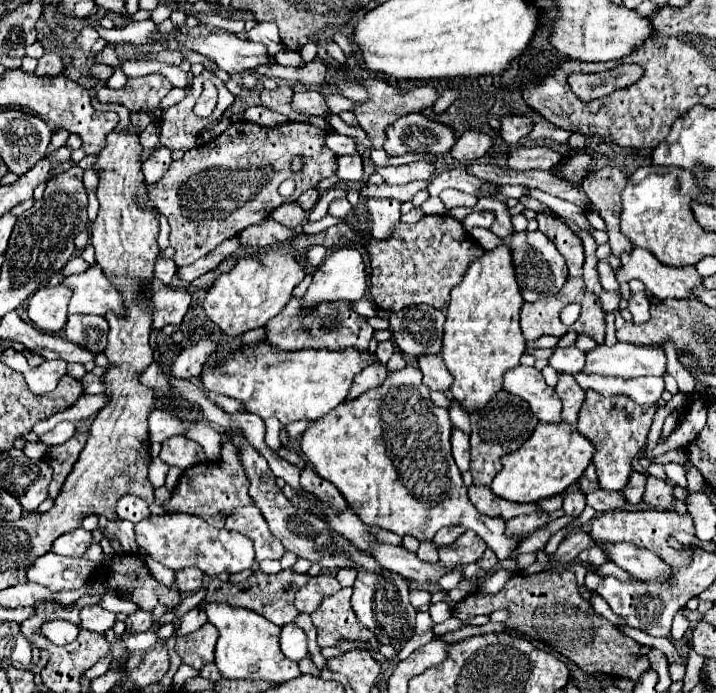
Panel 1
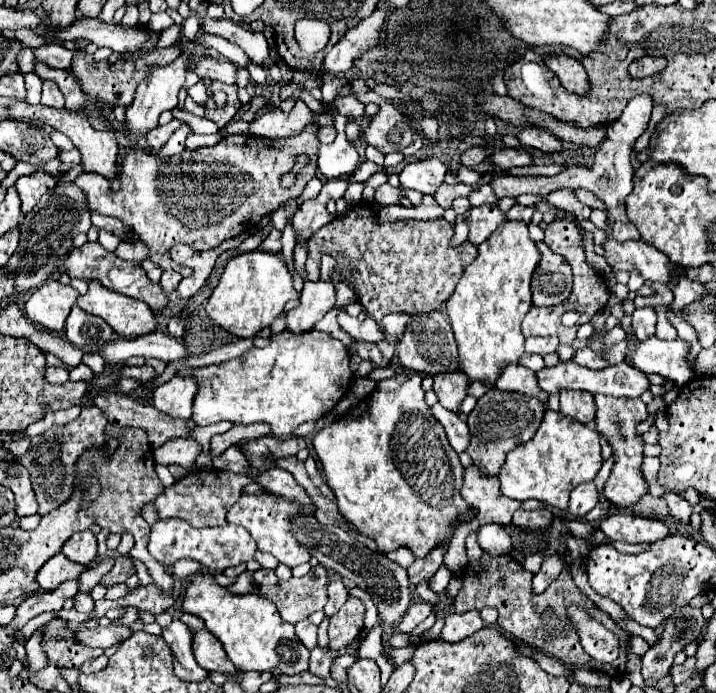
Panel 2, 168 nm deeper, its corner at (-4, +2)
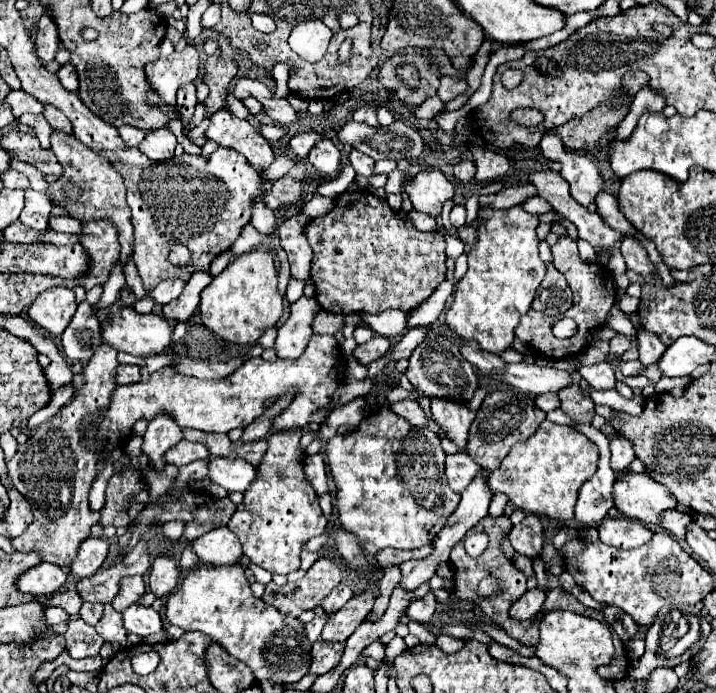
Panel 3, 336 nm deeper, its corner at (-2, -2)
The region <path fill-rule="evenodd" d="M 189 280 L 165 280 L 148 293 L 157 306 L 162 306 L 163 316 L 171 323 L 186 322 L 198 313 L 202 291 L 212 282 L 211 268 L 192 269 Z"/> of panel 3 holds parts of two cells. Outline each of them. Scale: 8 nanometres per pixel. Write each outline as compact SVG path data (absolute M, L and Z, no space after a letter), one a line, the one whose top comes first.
M211 268L192 269L191 277L184 284L181 295L162 307L163 316L171 323L186 322L198 313L202 291L212 282Z
M179 279L165 280L158 283L148 293L152 296L151 298L154 299L157 306L163 307L181 295L185 282L185 280Z

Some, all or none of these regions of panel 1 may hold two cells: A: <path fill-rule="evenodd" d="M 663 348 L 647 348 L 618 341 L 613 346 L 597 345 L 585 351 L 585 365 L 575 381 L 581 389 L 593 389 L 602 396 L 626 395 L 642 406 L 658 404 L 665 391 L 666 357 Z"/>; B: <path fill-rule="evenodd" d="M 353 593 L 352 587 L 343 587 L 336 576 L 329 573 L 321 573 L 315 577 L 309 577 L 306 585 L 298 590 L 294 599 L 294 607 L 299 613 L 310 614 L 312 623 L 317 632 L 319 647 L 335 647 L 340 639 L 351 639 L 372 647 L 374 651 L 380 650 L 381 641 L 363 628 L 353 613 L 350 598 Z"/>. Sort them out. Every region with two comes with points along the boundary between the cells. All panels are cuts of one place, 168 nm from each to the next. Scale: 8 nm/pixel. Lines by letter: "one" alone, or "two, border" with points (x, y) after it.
A: two, border (580, 372), (588, 375), (615, 377), (617, 379), (631, 379), (643, 375), (661, 376)
B: two, border (341, 588), (326, 596), (310, 614)

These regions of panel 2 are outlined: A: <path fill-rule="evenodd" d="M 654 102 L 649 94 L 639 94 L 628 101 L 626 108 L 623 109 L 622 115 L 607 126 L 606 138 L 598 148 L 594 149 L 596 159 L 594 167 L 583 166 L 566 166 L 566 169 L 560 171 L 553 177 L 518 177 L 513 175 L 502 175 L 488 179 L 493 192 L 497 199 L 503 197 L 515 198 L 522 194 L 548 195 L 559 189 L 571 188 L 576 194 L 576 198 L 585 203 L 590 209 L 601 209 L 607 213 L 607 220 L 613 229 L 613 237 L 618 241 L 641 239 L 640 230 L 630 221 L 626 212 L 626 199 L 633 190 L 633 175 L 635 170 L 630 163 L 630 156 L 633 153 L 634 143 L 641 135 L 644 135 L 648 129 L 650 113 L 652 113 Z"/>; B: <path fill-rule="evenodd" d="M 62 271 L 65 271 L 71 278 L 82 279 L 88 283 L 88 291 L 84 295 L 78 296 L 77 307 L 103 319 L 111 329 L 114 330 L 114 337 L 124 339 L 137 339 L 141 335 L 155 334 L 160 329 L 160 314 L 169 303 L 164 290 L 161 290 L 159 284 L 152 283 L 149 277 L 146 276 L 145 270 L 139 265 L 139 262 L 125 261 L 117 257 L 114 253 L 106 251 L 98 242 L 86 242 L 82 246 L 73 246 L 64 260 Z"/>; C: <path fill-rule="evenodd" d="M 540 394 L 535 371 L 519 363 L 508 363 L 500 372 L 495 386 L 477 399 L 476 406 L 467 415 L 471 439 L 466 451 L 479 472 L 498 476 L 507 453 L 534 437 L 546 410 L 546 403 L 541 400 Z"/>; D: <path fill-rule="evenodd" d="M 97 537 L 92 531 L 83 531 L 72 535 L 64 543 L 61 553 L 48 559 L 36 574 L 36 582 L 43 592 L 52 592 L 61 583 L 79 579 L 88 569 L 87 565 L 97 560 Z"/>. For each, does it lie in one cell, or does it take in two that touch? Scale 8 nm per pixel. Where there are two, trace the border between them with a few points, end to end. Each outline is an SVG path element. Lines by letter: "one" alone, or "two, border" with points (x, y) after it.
A: two, border (574, 190), (581, 187), (593, 192), (606, 206), (605, 211)
B: two, border (88, 283), (91, 280), (95, 280), (110, 290), (139, 299), (158, 317)
C: two, border (494, 387), (517, 392), (539, 397)
D: two, border (61, 553), (73, 562), (86, 566)

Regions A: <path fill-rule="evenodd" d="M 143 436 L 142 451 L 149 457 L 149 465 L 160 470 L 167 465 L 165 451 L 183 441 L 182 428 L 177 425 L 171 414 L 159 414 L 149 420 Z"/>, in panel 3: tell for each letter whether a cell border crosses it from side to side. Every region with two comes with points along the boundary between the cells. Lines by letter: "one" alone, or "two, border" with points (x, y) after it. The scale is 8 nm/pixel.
A: one

